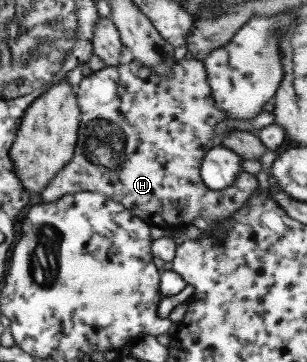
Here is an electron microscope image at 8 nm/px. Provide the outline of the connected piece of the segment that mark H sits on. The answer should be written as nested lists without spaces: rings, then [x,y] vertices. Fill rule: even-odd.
[[[127,58],[127,60],[119,66],[103,67],[100,70],[93,71],[86,77],[83,77],[79,81],[79,85],[77,86],[77,88],[75,88],[75,92],[74,92],[74,94],[76,95],[77,106],[79,106],[79,110],[81,112],[81,116],[80,116],[80,124],[77,129],[76,145],[75,145],[71,160],[69,160],[69,162],[67,162],[67,164],[65,164],[65,166],[63,166],[63,168],[61,168],[61,170],[59,170],[59,172],[57,172],[57,174],[55,174],[55,176],[53,176],[53,178],[51,178],[51,180],[49,180],[49,184],[47,186],[45,186],[45,188],[43,188],[43,190],[41,190],[41,192],[39,193],[39,196],[42,198],[41,202],[55,202],[55,200],[57,200],[58,198],[61,198],[61,196],[63,196],[64,194],[97,192],[99,194],[104,194],[107,198],[113,199],[115,202],[118,202],[119,204],[121,204],[121,206],[124,206],[125,210],[129,211],[129,214],[133,214],[135,217],[140,218],[149,227],[150,226],[161,226],[165,229],[168,228],[168,229],[175,229],[175,230],[181,229],[185,225],[192,224],[193,220],[195,220],[195,218],[197,218],[197,216],[201,216],[201,218],[203,218],[203,220],[205,220],[205,222],[207,222],[207,223],[221,222],[221,220],[223,220],[223,218],[229,218],[229,216],[233,216],[233,212],[235,212],[236,210],[239,210],[239,208],[241,208],[241,206],[243,206],[243,204],[245,204],[245,201],[248,200],[249,196],[251,196],[251,194],[256,190],[256,188],[257,188],[256,177],[255,177],[255,175],[247,173],[242,170],[242,172],[240,172],[237,175],[237,178],[235,178],[235,180],[233,181],[233,186],[231,186],[230,188],[225,188],[225,189],[221,189],[221,190],[209,190],[209,188],[207,188],[207,186],[205,186],[205,184],[203,184],[201,177],[200,177],[201,161],[204,157],[206,150],[209,150],[210,148],[215,147],[215,144],[213,144],[213,138],[215,138],[215,136],[221,136],[221,134],[215,134],[215,132],[213,132],[213,128],[215,128],[215,125],[219,124],[219,122],[221,122],[221,120],[226,119],[225,113],[221,112],[221,109],[217,109],[217,106],[215,106],[215,101],[213,101],[213,97],[211,97],[210,87],[207,82],[207,73],[205,73],[205,69],[203,68],[201,61],[198,61],[197,59],[193,59],[193,58],[179,59],[178,61],[175,62],[175,64],[173,64],[173,66],[171,66],[171,73],[173,73],[173,76],[171,76],[170,80],[167,80],[167,78],[165,78],[165,79],[159,78],[159,76],[157,76],[157,74],[155,74],[155,72],[151,72],[151,70],[149,70],[148,68],[145,68],[145,66],[141,66],[141,64],[139,64],[139,62],[137,62],[137,60],[131,60],[131,59]]]

